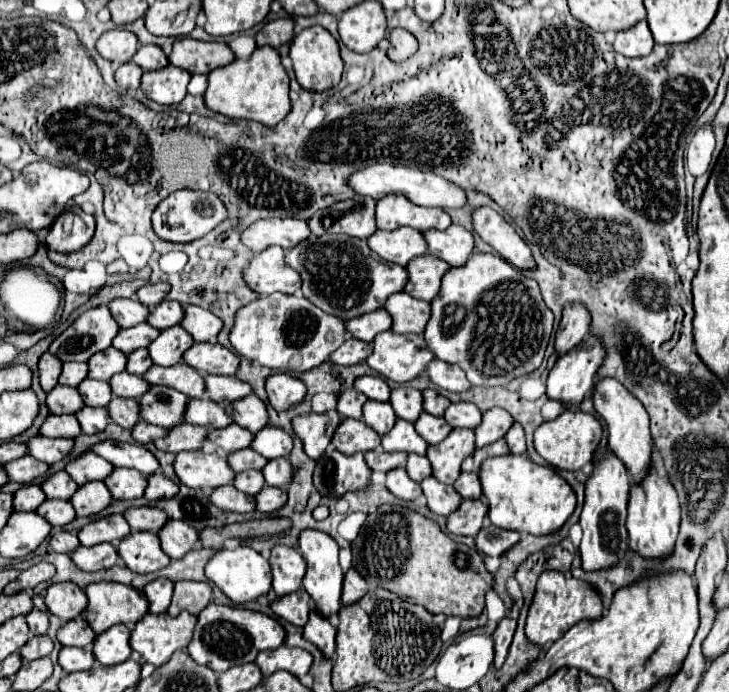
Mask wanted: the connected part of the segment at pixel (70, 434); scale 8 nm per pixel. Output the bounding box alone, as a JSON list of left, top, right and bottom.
[41,414,81,438]

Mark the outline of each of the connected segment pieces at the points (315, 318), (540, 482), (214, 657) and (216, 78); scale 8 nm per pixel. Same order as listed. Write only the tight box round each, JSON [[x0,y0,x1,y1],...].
[[229,292,347,372],[481,456,577,536],[187,602,285,674],[203,46,291,126]]

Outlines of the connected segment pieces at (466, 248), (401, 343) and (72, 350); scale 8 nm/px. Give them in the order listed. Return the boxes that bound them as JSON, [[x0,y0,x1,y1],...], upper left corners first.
[[423,224,475,266],[367,332,435,382],[49,306,119,362]]

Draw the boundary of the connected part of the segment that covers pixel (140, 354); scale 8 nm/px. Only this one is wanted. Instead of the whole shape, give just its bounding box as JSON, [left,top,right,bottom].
[127,348,153,376]

